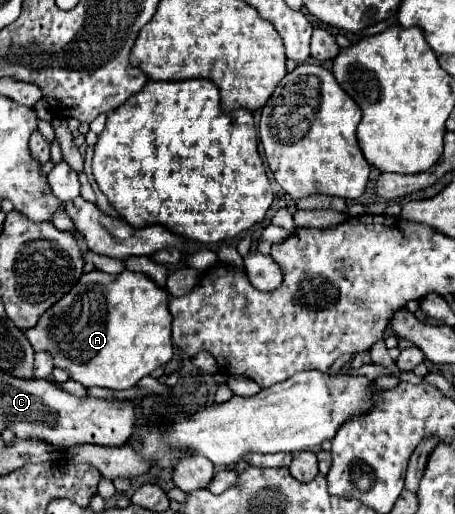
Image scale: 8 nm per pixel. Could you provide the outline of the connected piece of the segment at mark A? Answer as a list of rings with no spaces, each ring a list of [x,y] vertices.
[[[99,269],[85,273],[77,285],[57,301],[41,319],[35,329],[25,331],[29,343],[35,351],[49,351],[53,355],[55,367],[61,367],[69,377],[85,387],[109,387],[109,389],[129,389],[141,377],[151,375],[157,367],[167,365],[173,355],[171,343],[171,313],[167,307],[169,293],[159,289],[147,275],[123,271],[119,275],[109,275]]]

